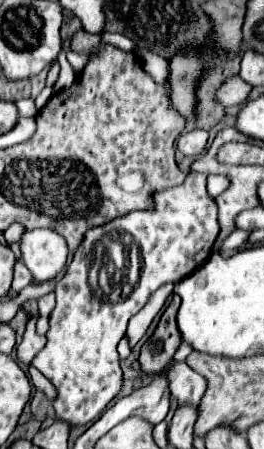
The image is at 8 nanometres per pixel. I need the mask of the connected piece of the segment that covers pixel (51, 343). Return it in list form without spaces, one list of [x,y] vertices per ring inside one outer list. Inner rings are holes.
[[[188,173],[186,181],[178,187],[154,195],[156,207],[152,211],[132,211],[102,227],[92,227],[78,251],[74,253],[64,277],[56,283],[56,307],[50,313],[50,329],[46,333],[46,347],[34,357],[32,365],[56,387],[54,409],[56,415],[72,425],[86,425],[100,417],[110,399],[120,391],[122,369],[116,351],[118,341],[126,333],[126,325],[148,301],[148,297],[164,283],[176,283],[190,275],[210,255],[212,245],[220,233],[218,209],[206,191],[206,175]],[[88,271],[100,271],[100,289],[92,291]]]

